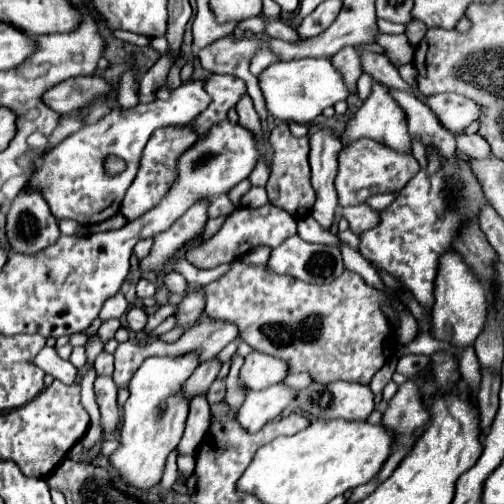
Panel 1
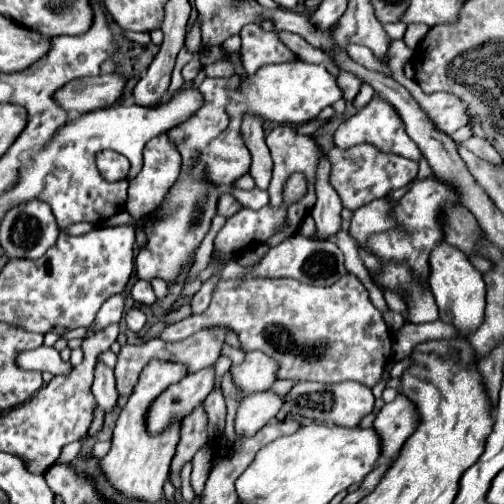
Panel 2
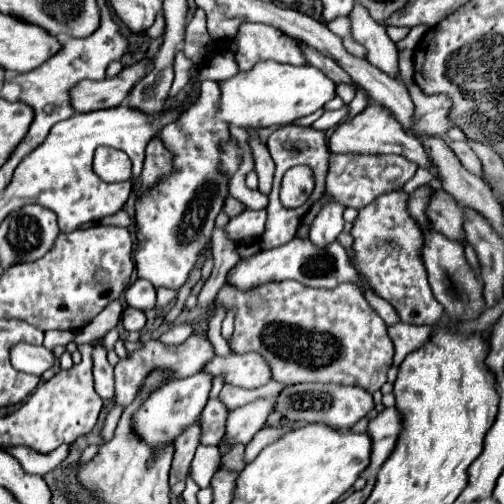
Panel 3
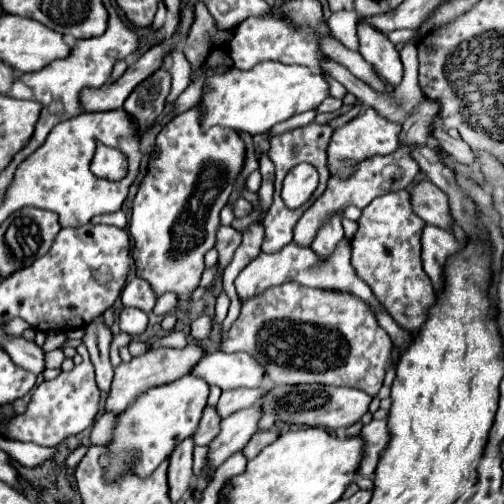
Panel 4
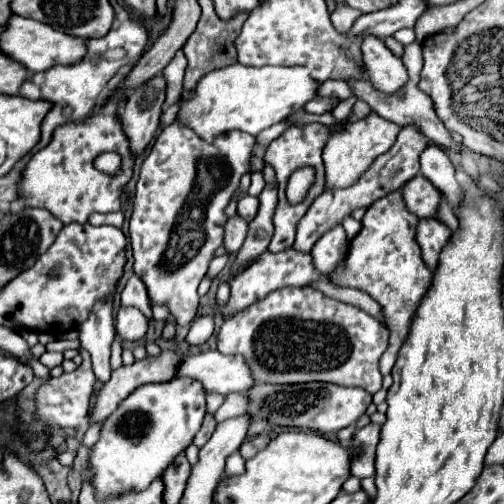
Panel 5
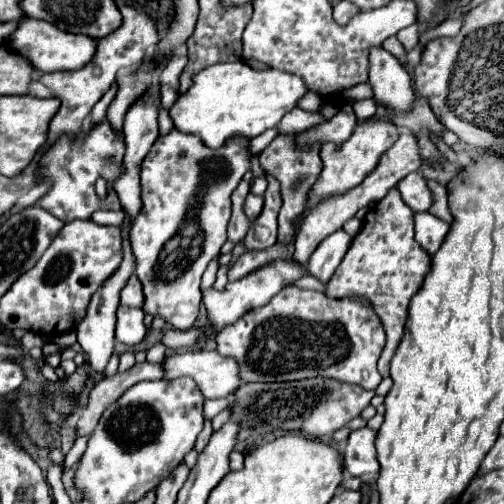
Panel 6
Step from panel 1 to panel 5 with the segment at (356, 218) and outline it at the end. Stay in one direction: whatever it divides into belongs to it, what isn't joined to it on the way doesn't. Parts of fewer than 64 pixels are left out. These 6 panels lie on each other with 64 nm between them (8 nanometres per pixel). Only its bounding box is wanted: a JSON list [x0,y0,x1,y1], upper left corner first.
[332,190,432,360]

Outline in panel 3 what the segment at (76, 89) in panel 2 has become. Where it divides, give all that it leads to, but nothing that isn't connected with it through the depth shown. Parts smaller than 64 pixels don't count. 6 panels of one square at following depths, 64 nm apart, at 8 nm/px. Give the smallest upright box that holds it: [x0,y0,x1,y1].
[70,60,148,112]

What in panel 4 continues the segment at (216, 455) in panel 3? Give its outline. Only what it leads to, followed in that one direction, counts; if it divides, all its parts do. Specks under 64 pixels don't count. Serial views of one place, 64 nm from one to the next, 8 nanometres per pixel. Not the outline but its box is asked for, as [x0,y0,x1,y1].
[194,446,208,476]

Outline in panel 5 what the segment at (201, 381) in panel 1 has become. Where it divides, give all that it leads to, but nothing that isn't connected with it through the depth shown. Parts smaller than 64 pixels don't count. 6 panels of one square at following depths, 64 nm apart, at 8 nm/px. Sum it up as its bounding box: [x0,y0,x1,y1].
[90,378,206,498]

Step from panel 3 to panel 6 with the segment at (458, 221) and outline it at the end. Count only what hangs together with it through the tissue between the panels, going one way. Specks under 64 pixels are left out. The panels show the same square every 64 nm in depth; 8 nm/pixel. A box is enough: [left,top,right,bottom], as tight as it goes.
[396,172,434,212]

